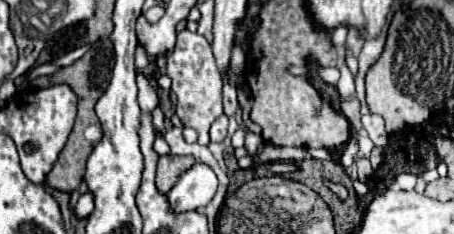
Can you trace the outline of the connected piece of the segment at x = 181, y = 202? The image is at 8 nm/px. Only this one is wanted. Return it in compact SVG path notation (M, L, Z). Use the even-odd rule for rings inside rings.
M193 165L185 171L177 185L167 193L167 201L175 213L203 209L217 191L217 177L207 165Z

